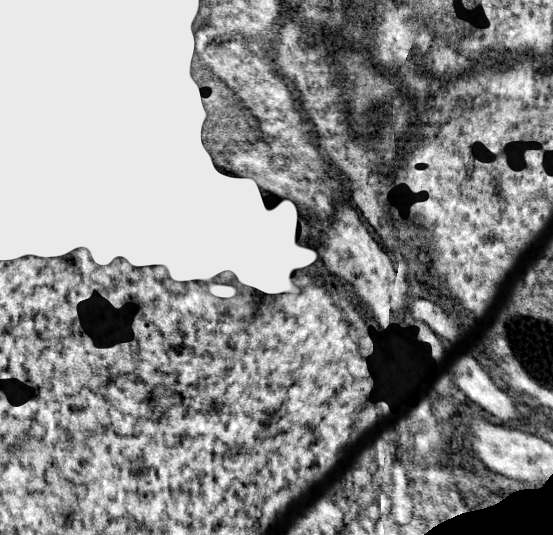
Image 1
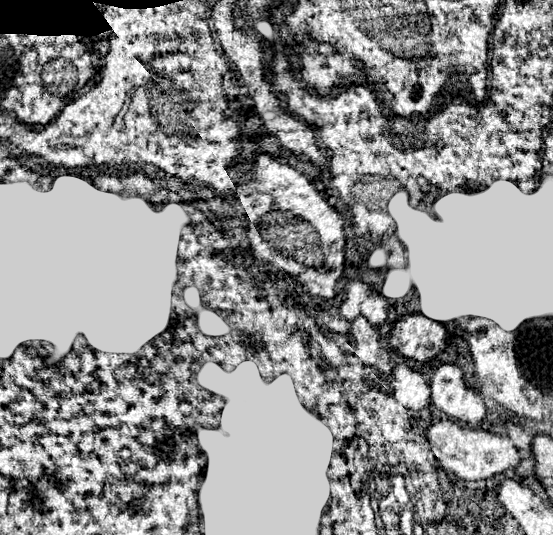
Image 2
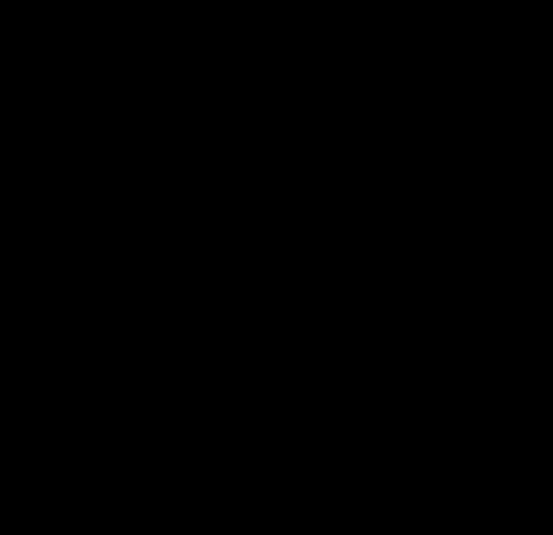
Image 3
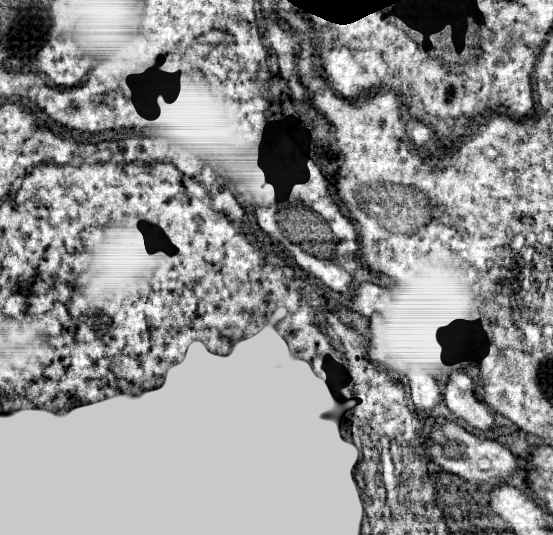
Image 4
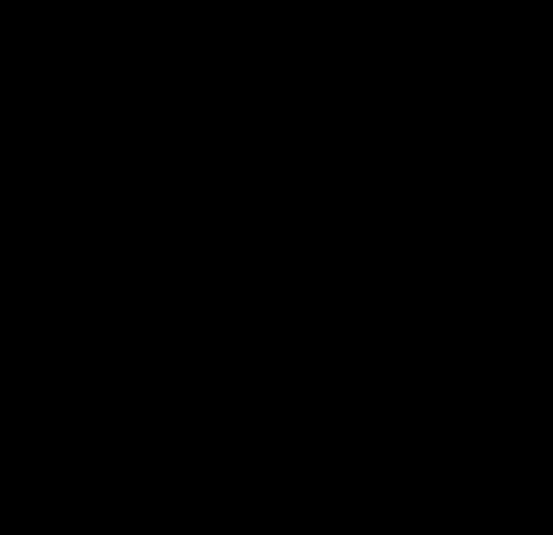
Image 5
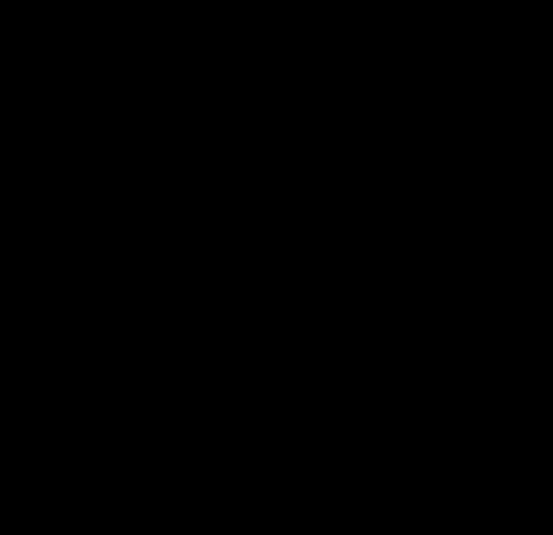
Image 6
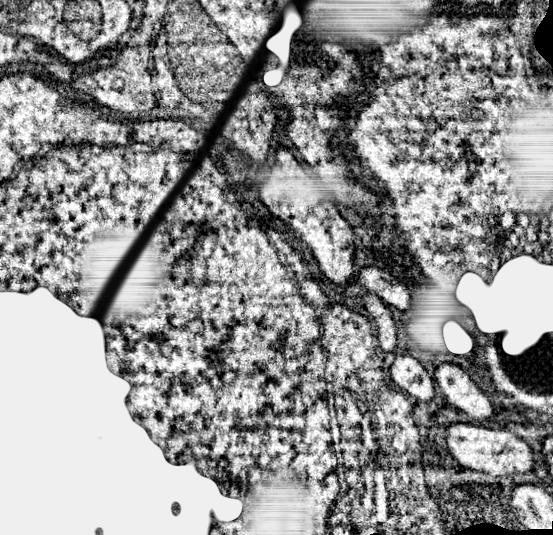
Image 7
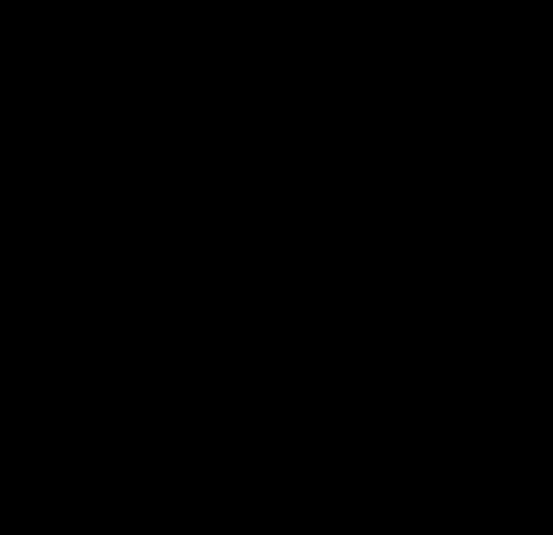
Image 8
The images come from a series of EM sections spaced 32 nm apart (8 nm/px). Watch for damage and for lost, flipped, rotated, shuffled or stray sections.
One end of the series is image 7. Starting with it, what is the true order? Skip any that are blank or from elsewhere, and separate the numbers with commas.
7, 1, 2, 4

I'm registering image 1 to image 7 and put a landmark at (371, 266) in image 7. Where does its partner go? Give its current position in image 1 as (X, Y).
(425, 299)

